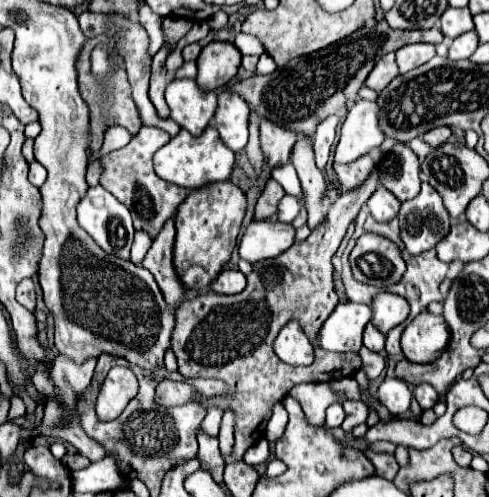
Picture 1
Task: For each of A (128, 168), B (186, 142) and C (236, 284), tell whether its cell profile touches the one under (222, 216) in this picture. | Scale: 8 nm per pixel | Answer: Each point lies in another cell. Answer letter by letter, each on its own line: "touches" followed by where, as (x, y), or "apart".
A: touches (179, 204)
B: touches (208, 185)
C: touches (217, 276)

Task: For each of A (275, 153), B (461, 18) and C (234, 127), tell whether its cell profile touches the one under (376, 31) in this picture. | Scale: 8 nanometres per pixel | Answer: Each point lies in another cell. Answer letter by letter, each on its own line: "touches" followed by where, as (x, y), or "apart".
A: touches (280, 125)
B: touches (441, 31)
C: touches (239, 95)

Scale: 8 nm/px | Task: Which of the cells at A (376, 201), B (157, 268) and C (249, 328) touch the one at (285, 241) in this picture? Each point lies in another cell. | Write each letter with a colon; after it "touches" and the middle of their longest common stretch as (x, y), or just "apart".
A: apart
B: apart
C: touches (276, 255)

